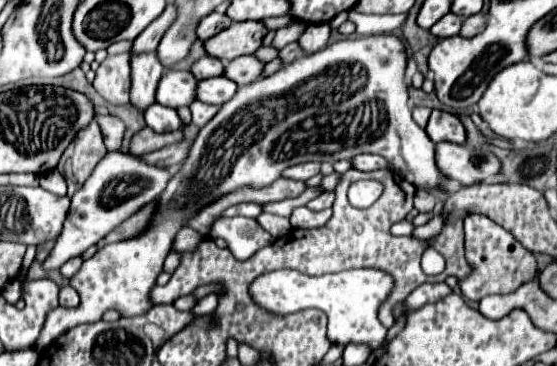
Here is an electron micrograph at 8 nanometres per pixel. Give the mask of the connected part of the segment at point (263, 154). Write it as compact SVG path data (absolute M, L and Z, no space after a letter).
M374 34L374 36L348 36L326 48L304 54L294 62L282 66L272 76L262 76L250 86L238 88L234 98L218 110L218 114L198 132L194 144L190 146L188 158L180 164L178 172L170 178L166 190L156 200L156 212L150 218L146 230L134 238L122 240L118 244L108 244L98 250L82 268L70 278L70 286L80 292L78 308L56 308L46 316L44 330L38 338L36 350L46 350L58 336L86 322L98 322L104 312L116 310L122 318L132 318L146 314L154 304L150 302L150 292L156 286L156 278L162 272L164 260L172 248L172 242L180 228L200 214L206 206L230 194L238 188L262 188L270 186L282 176L282 170L302 162L338 162L344 158L354 158L358 154L380 154L392 168L408 182L418 188L444 186L444 178L434 162L434 142L428 134L412 120L412 110L408 104L406 78L406 46L394 34Z

